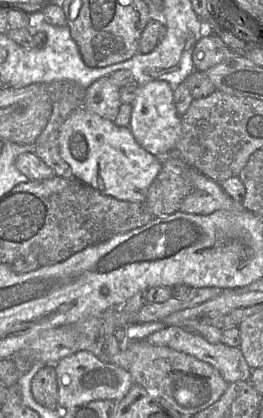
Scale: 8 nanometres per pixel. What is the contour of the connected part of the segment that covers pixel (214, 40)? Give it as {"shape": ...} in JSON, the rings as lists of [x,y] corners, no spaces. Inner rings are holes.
{"shape":[[[205,33],[195,45],[192,58],[195,70],[205,72],[231,56],[232,51],[217,34]]]}

